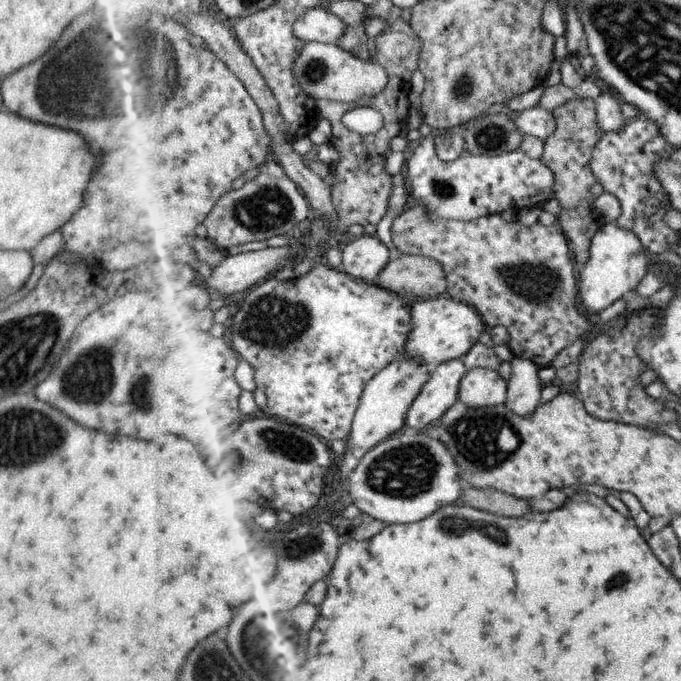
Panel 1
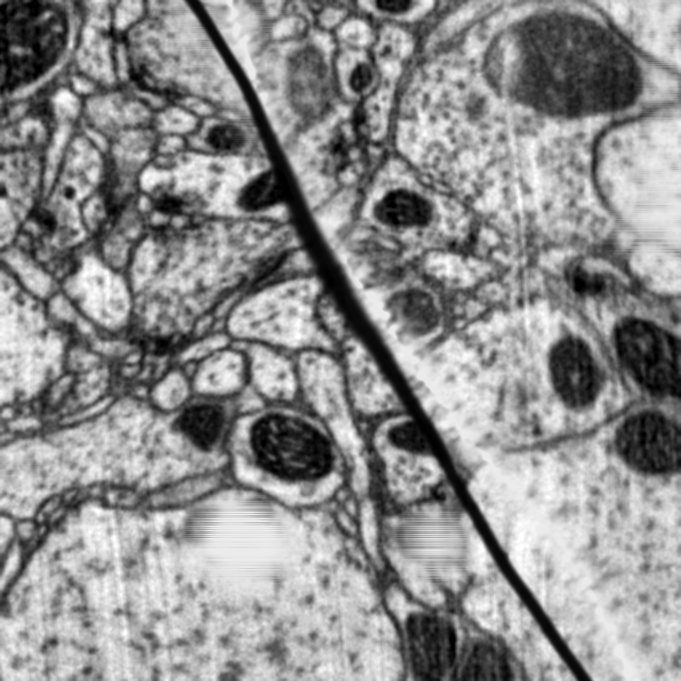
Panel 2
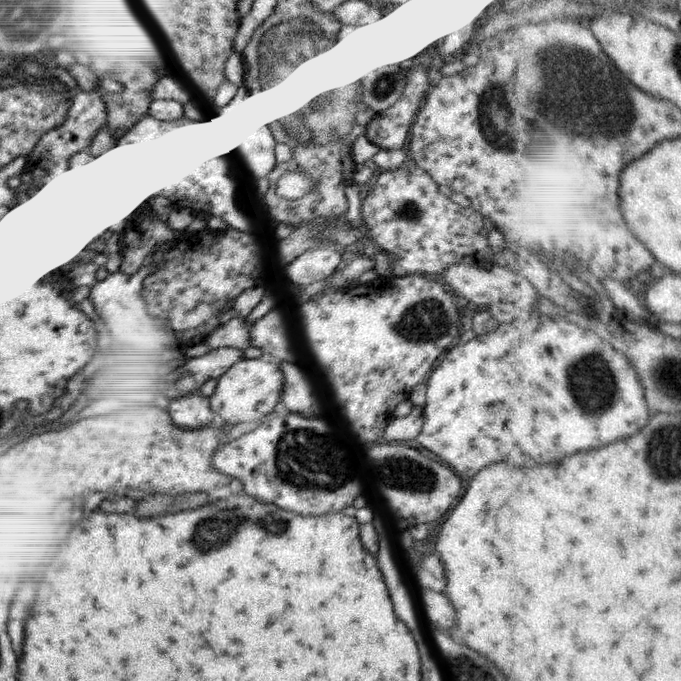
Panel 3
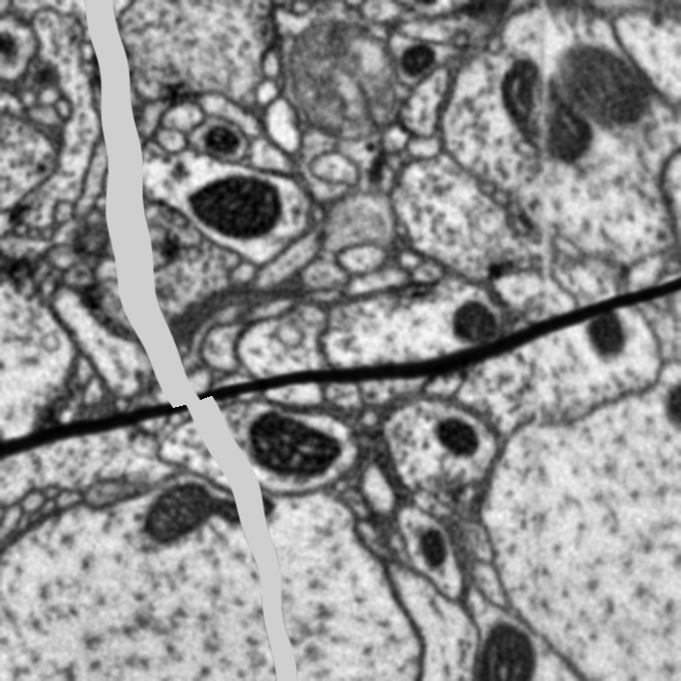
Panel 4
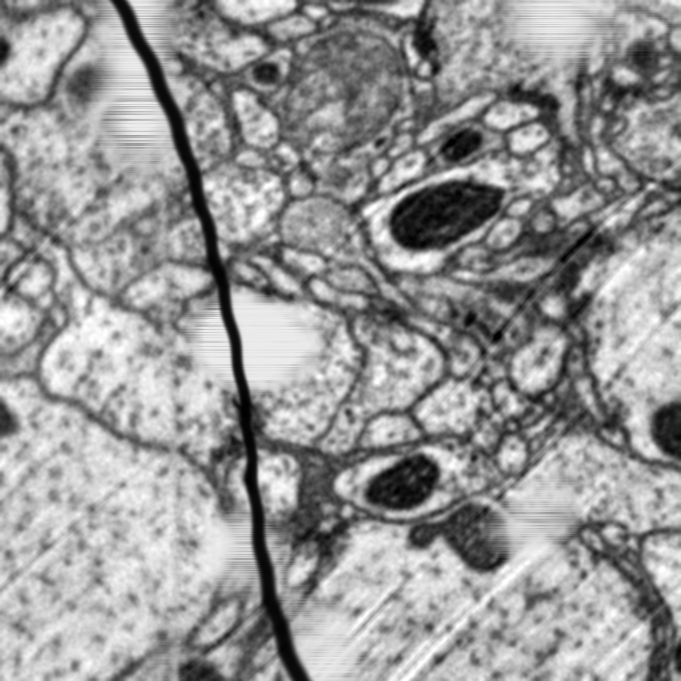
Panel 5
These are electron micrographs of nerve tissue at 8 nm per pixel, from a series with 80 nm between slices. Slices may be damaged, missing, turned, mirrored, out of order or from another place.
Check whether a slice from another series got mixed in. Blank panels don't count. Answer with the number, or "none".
none

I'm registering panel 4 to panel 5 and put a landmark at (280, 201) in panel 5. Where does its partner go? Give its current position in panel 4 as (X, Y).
(398, 194)

